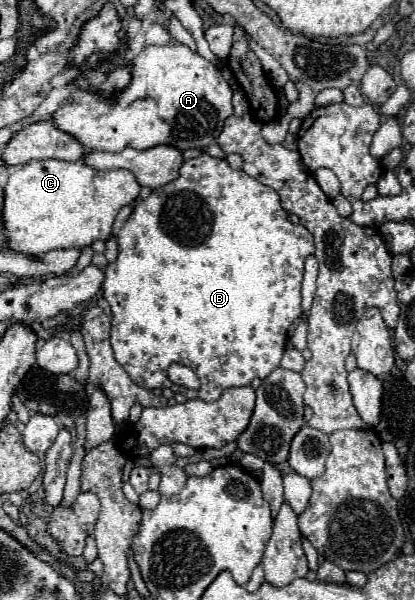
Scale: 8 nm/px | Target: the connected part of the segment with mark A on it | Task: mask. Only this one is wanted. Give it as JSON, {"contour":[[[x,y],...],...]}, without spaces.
{"contour":[[[181,43],[161,47],[145,47],[129,61],[131,83],[115,91],[109,99],[97,89],[107,81],[107,73],[99,73],[75,89],[73,97],[51,115],[53,125],[75,137],[83,147],[117,153],[125,147],[151,149],[171,145],[175,149],[207,149],[217,143],[223,123],[233,115],[231,87],[217,67]]]}

